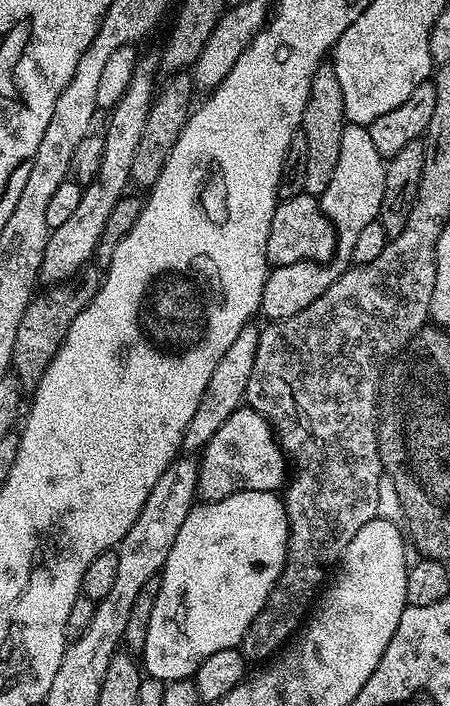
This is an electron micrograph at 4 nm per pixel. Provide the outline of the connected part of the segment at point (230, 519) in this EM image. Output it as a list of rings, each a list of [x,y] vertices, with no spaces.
[[[231,492],[221,500],[210,500],[197,503],[186,514],[186,522],[182,522],[182,530],[178,530],[178,538],[174,538],[174,546],[166,558],[162,571],[159,573],[160,589],[158,598],[154,602],[154,610],[150,614],[150,626],[146,626],[146,646],[142,653],[142,668],[145,673],[165,682],[170,680],[187,680],[190,674],[195,673],[198,666],[202,666],[204,657],[218,654],[220,648],[237,647],[238,641],[252,627],[254,618],[264,608],[268,595],[274,590],[278,578],[284,569],[288,557],[288,516],[284,512],[284,501],[274,492]]]

